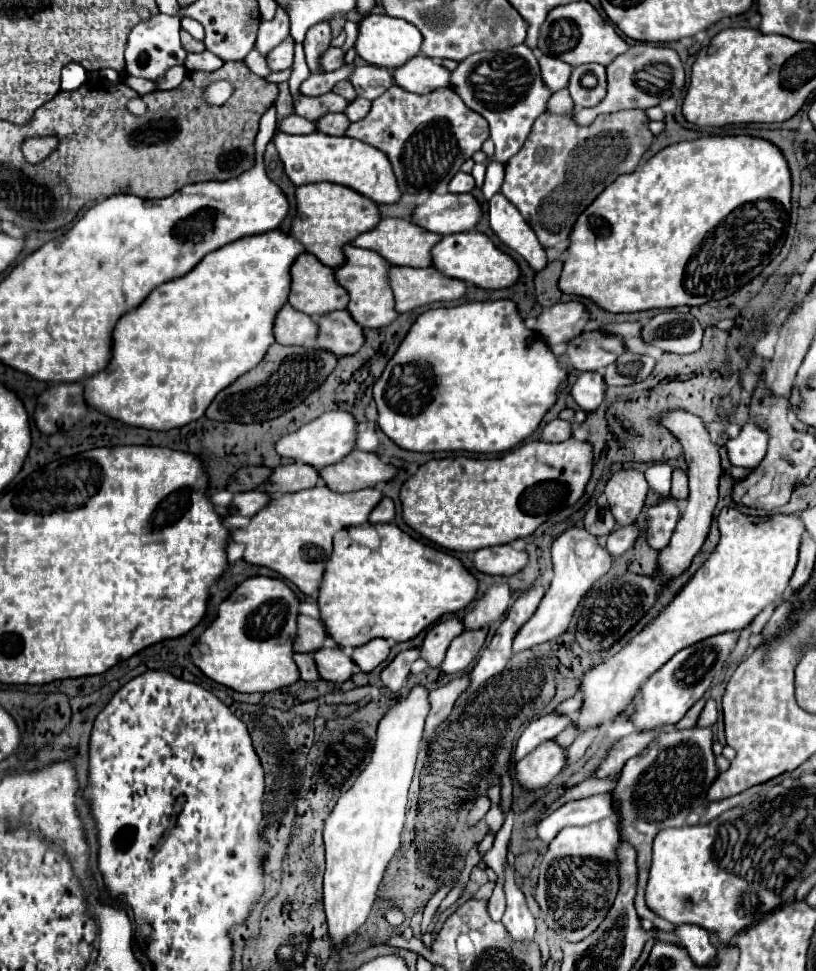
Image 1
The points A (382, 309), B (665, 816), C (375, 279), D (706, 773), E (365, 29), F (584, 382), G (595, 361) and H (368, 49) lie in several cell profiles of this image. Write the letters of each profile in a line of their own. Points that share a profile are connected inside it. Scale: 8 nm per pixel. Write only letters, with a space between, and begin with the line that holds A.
A C
B D
E H
F
G

